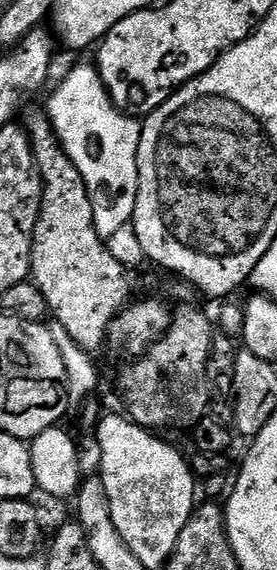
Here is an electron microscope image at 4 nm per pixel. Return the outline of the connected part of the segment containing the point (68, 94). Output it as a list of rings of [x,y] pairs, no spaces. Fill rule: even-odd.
[[[93,65],[78,66],[54,90],[48,105],[50,122],[72,164],[80,172],[92,204],[98,237],[107,240],[132,222],[138,206],[138,145],[142,122],[114,106],[102,77]]]

